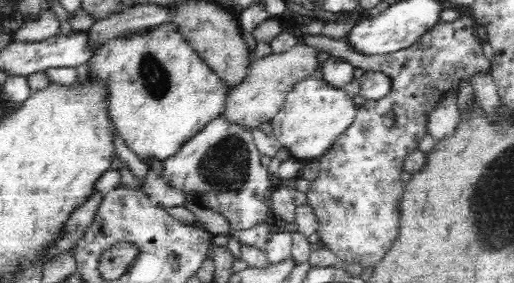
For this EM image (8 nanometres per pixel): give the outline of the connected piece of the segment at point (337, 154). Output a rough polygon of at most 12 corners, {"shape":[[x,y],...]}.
{"shape":[[475,20],[386,55],[300,33],[392,81],[320,157],[322,248],[374,267],[398,235],[402,161],[428,113],[489,73]]}

